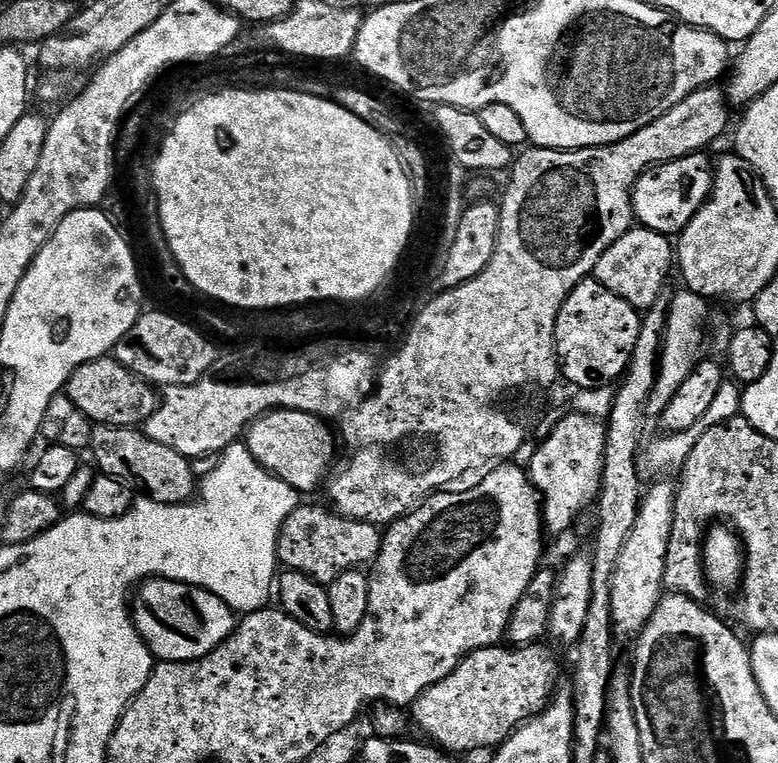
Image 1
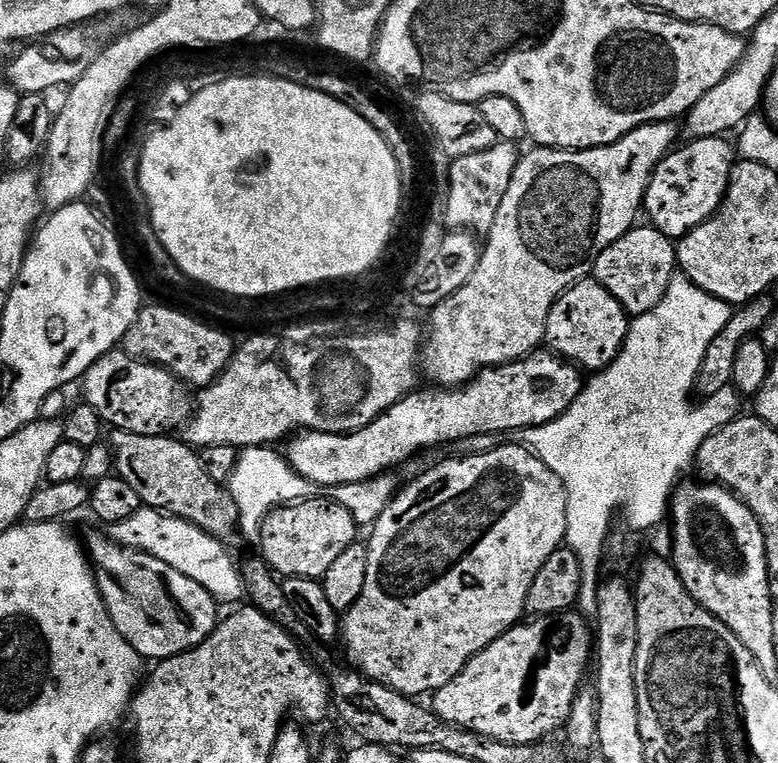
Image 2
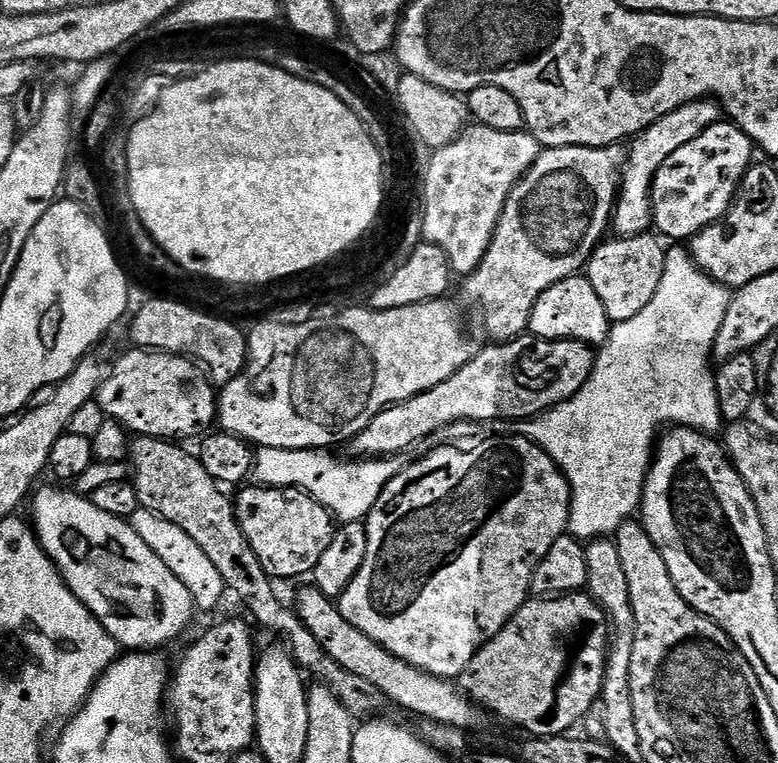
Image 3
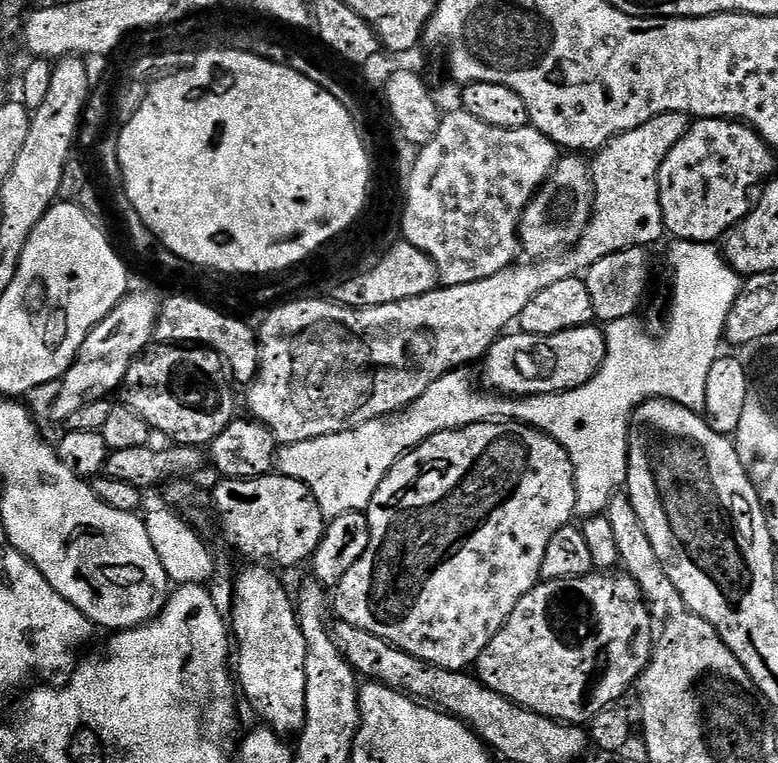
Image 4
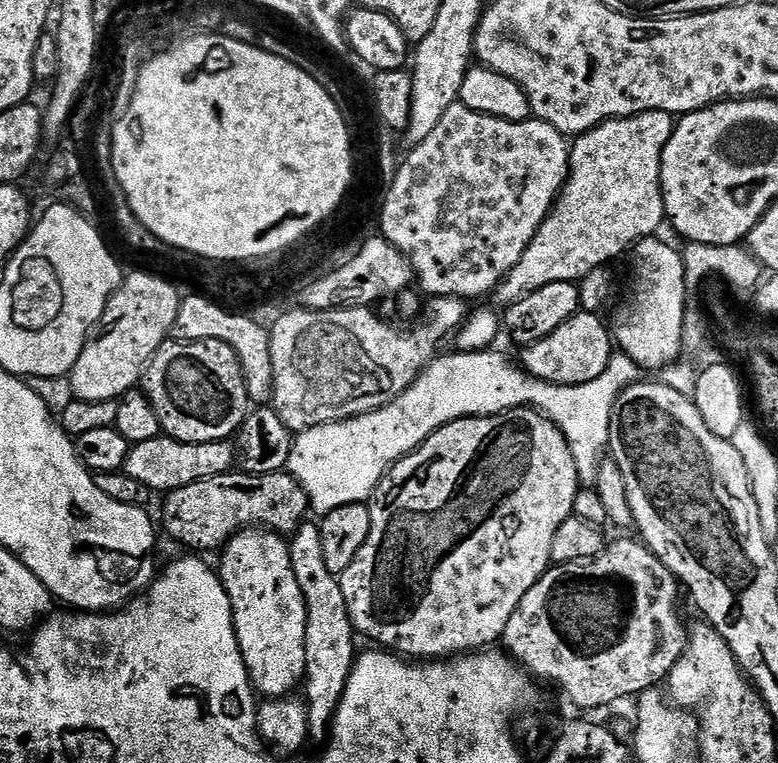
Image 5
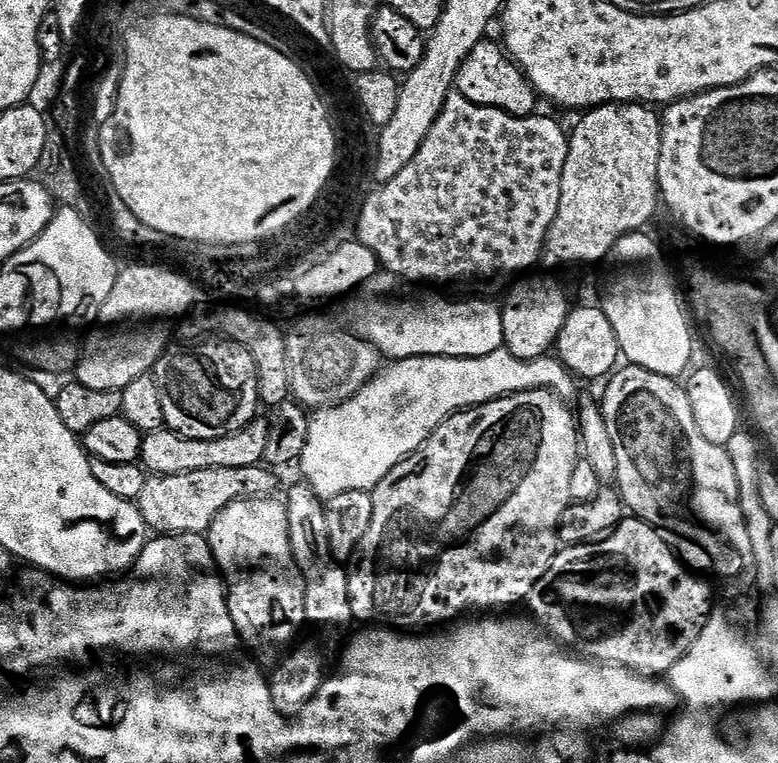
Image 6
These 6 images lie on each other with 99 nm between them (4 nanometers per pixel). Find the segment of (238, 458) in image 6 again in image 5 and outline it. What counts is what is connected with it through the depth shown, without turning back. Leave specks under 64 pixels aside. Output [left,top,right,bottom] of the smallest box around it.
[123,435,238,492]

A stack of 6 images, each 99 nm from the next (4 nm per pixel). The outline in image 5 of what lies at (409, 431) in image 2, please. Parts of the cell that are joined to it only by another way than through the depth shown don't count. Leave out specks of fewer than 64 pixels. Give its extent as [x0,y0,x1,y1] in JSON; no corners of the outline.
[518,310,614,386]

